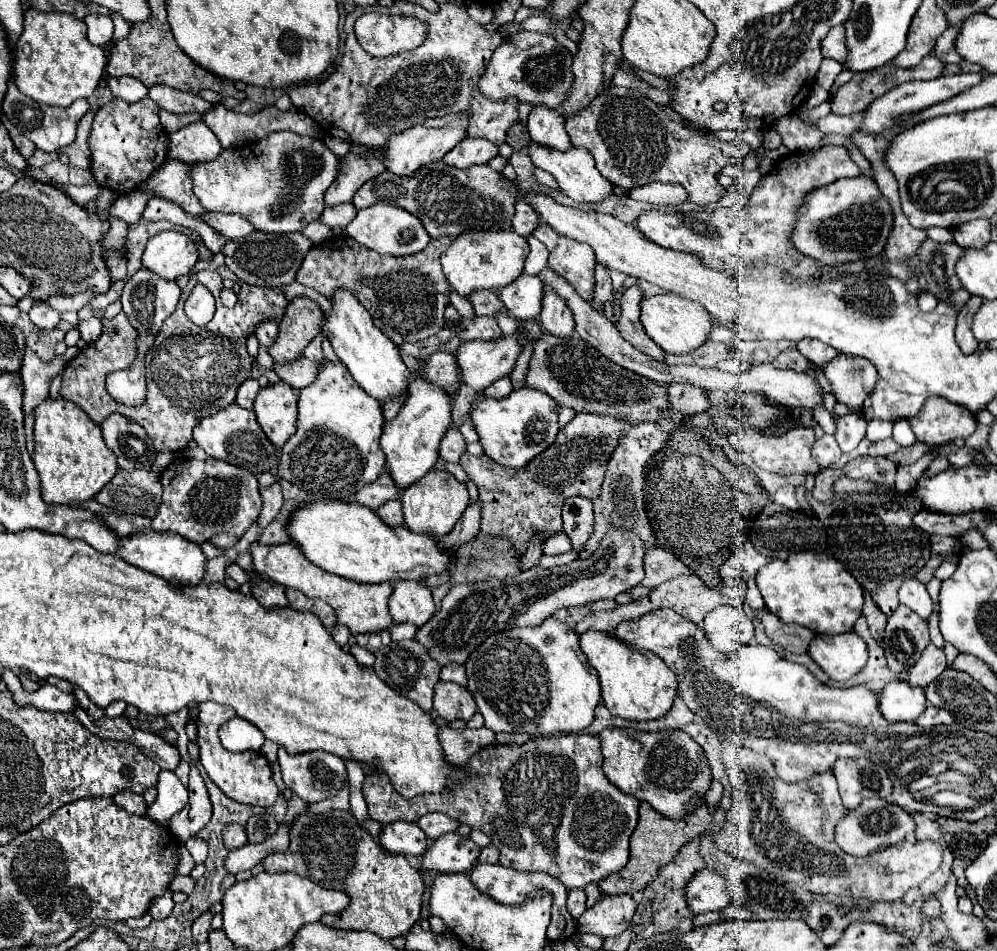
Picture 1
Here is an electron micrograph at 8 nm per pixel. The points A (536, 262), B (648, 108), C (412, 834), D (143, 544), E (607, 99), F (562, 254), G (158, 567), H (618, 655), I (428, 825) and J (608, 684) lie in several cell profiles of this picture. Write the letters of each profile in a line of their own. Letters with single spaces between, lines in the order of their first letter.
A
B E
C
D G
F
H J
I

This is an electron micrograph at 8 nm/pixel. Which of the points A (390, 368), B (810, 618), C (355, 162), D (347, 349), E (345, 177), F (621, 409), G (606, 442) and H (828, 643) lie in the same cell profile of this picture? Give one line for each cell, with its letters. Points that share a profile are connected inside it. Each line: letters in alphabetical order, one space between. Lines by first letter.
A D
B
C E
F
G
H

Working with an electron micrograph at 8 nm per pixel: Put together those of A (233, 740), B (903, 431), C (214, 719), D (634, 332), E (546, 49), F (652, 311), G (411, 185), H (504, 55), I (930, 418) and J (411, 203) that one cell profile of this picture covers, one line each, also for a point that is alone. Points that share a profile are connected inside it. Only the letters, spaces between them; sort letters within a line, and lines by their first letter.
A
B
C
D
E H
F
G J
I

